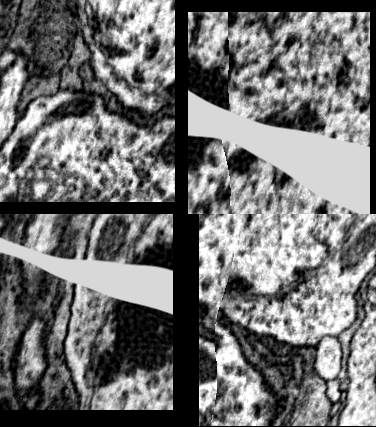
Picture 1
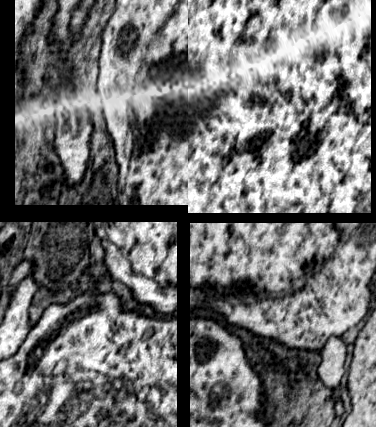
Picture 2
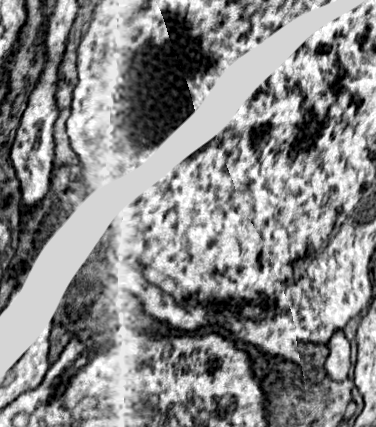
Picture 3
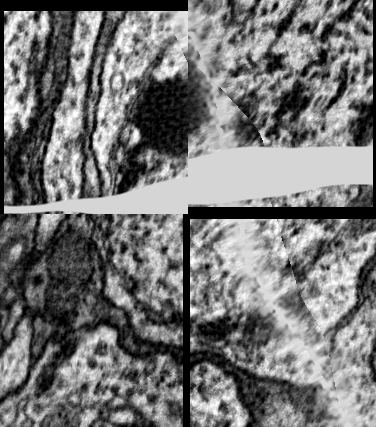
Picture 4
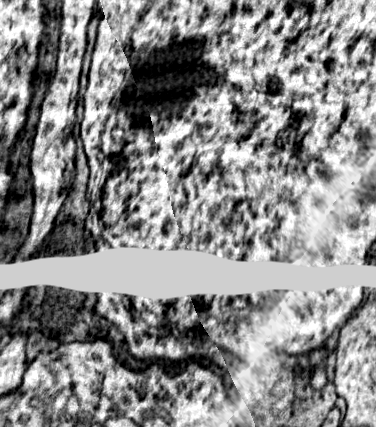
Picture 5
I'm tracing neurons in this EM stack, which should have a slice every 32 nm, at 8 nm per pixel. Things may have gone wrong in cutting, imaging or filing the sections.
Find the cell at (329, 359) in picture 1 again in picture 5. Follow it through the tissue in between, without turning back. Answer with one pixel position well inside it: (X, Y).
(319, 378)

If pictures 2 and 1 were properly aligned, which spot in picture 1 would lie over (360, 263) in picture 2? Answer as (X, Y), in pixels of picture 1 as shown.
(348, 278)

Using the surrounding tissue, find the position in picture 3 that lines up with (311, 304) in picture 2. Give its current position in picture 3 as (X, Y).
(312, 290)

